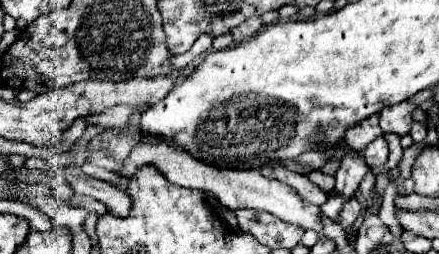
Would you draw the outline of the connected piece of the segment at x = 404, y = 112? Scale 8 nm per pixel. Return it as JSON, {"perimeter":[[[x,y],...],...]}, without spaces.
{"perimeter":[[[401,102],[401,104],[395,104],[395,106],[389,106],[389,108],[383,108],[381,110],[381,128],[385,134],[393,132],[397,136],[405,136],[409,134],[409,128],[411,128],[411,112],[415,110],[417,106],[409,104],[409,102]]]}

